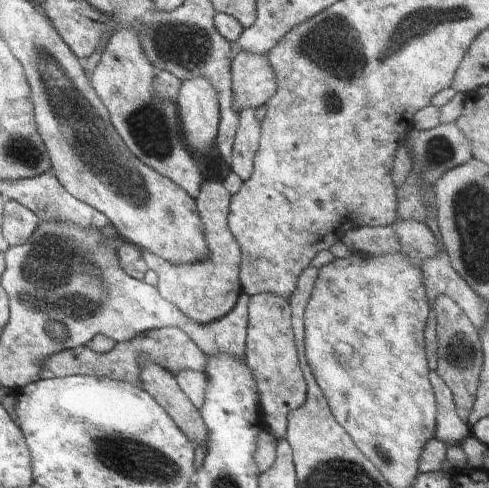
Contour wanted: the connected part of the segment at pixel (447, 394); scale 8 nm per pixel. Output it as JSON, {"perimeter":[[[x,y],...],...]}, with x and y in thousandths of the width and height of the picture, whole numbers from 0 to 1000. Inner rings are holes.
{"perimeter":[[[892,758],[875,764],[894,824],[890,898],[912,916],[939,914],[939,906],[957,898],[963,881],[939,852],[928,828],[926,803]]]}

